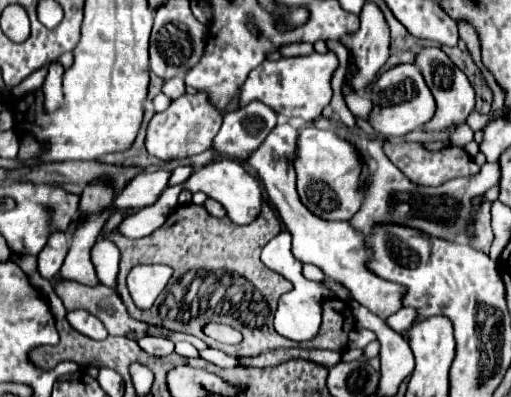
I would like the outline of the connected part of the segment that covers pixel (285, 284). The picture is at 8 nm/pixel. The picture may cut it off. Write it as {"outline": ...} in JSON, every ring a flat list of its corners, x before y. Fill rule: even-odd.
{"outline":[[264,202,260,216,248,224,248,226,238,226,234,224,228,216,224,218,214,218,206,212,204,206,196,206,196,204,186,204,186,206,178,206,162,224,162,228,154,230,150,236,146,238,124,238,122,234,118,234,116,230,110,232,108,240,112,240,118,248,120,248,120,272,118,272,118,280,116,280,116,290,120,294,122,300,130,298,128,290,126,290,126,276,128,272,138,266,138,264,168,264,174,268,174,276,168,282,168,288,164,290,164,296,158,298,158,302,154,304,154,308,150,310,138,310,136,318,144,320,144,322,154,322,158,326,176,330,176,332,186,332,192,336,200,336,200,338,208,338,202,328,206,322,222,322,228,324,232,328,236,328,244,340,238,346,224,346,224,352,230,356,254,356,260,354,268,348,278,348,278,346,300,346,298,342,286,340,284,336,280,336,274,326,272,326,272,318,276,312,276,302,284,292,290,292,292,284,282,278,280,274,276,274,274,270,266,268,260,260,260,252,262,248,282,230,278,216,274,214,274,210],[192,282,202,282,200,288,190,288]]}

